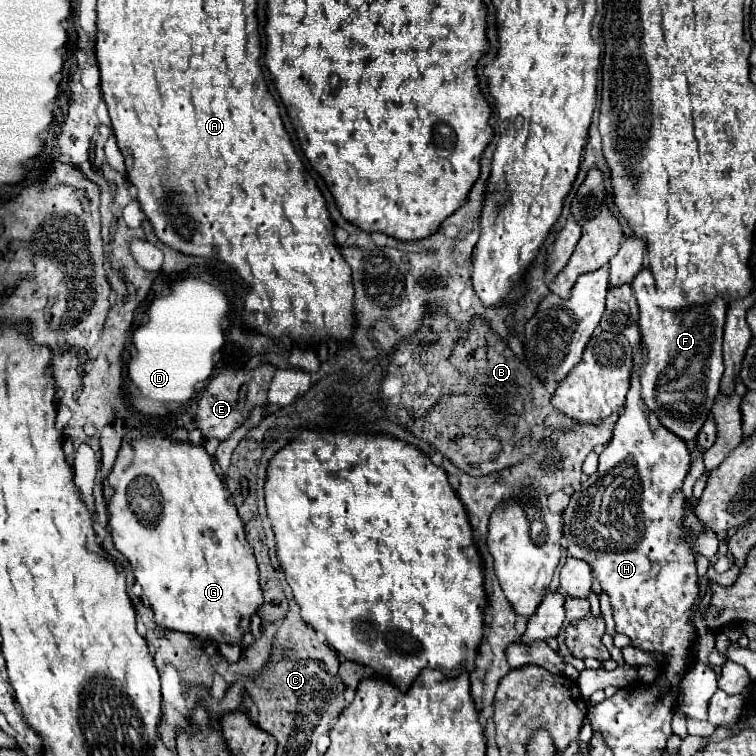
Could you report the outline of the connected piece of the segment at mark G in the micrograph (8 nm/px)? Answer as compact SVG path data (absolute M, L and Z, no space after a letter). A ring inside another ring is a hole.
M176 428L171 434L162 434L161 440L157 437L142 437L135 440L139 436L137 430L127 430L127 440L123 440L119 456L115 460L113 472L109 476L111 486L115 488L113 498L109 500L109 524L111 524L111 536L113 536L113 544L115 548L129 560L129 564L133 566L133 574L137 578L137 582L143 588L143 594L147 596L147 600L151 602L151 608L155 612L155 622L167 630L173 632L185 632L195 636L201 642L213 640L217 644L221 642L229 642L229 644L241 644L243 634L247 632L247 624L251 622L251 618L257 614L261 602L263 602L263 592L259 586L259 570L257 570L257 560L253 556L253 548L247 544L245 534L243 534L243 522L237 514L235 508L235 500L233 494L229 492L229 488L223 486L221 478L217 476L217 472L213 472L213 462L207 456L207 452L203 450L203 446L193 446L189 442L189 434L184 428Z

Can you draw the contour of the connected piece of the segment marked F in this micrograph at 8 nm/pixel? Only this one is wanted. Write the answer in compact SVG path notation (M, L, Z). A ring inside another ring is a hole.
M641 270L633 280L633 290L639 302L639 332L641 348L647 352L647 364L641 366L641 398L647 408L657 414L659 422L691 446L711 414L711 406L719 394L719 382L723 376L723 324L725 324L725 300L717 298L707 308L695 308L689 312L671 312L649 304L643 284L653 282L649 270Z

